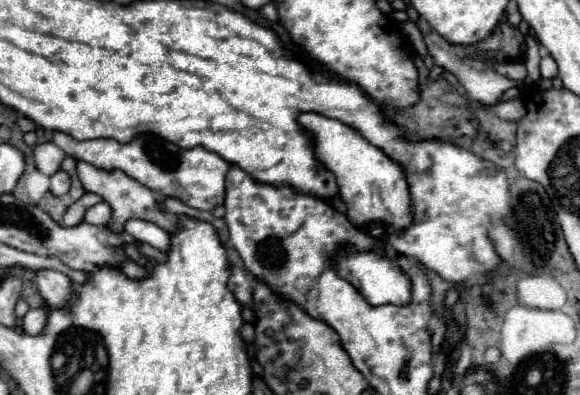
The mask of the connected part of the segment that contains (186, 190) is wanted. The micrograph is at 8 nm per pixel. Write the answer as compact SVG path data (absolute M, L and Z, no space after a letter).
M53 133L51 141L61 147L67 155L87 161L101 169L121 169L129 177L137 179L145 187L157 191L163 197L177 197L189 207L211 211L225 201L225 177L229 163L223 161L217 153L211 153L203 147L181 149L165 139L153 135L139 135L131 143L117 143L115 139L95 139L95 141L75 141L67 133Z

